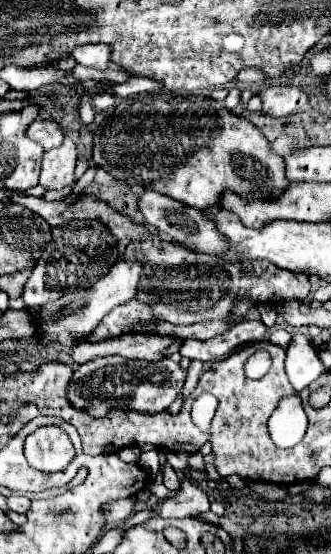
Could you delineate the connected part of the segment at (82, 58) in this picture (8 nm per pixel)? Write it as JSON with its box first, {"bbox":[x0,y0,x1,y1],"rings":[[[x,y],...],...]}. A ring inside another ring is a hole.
{"bbox":[73,43,111,69],"rings":[[[97,43],[97,45],[83,45],[79,49],[73,51],[73,57],[79,65],[85,67],[95,67],[95,69],[107,69],[109,65],[109,55],[111,55],[111,47]]]}

